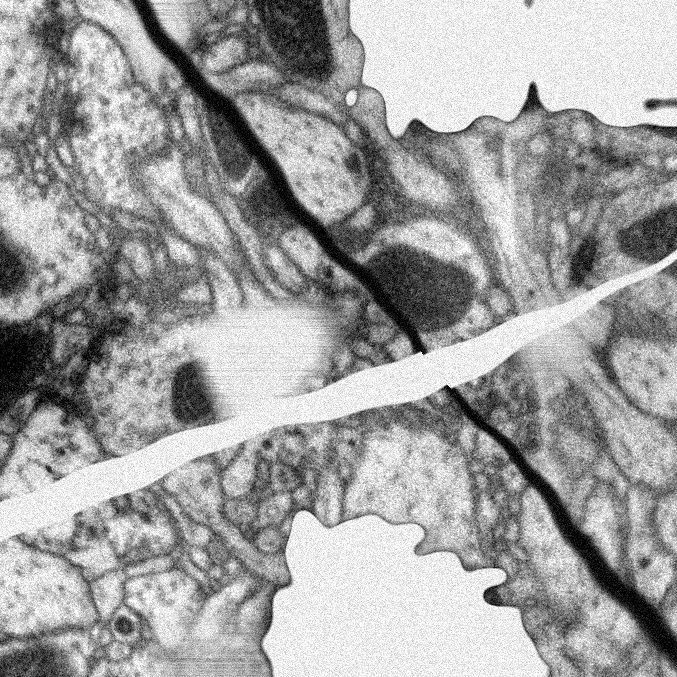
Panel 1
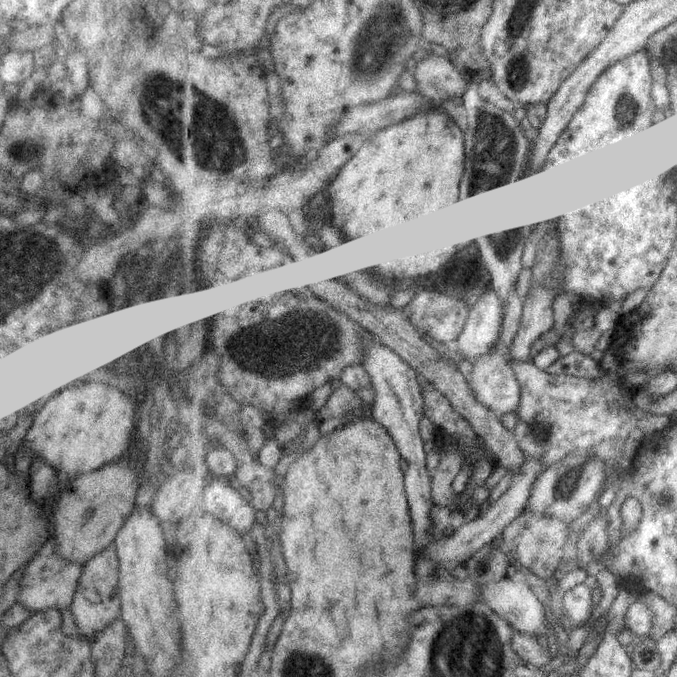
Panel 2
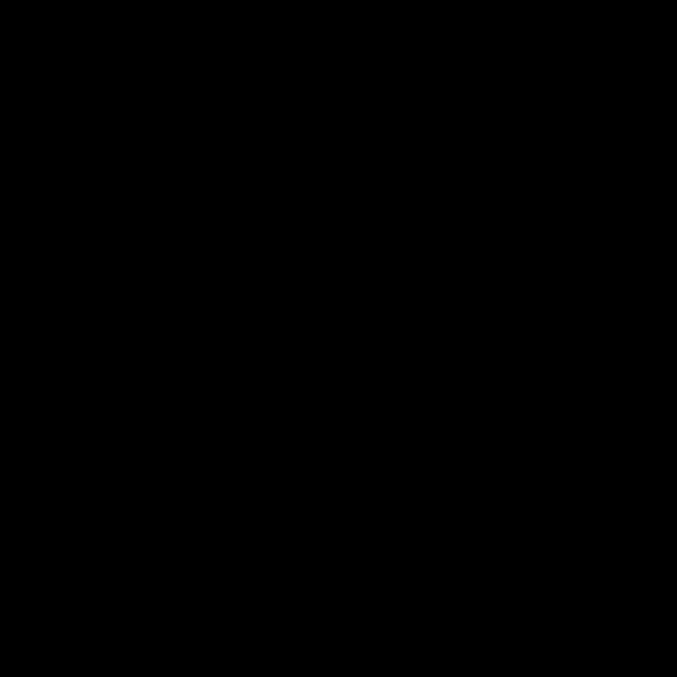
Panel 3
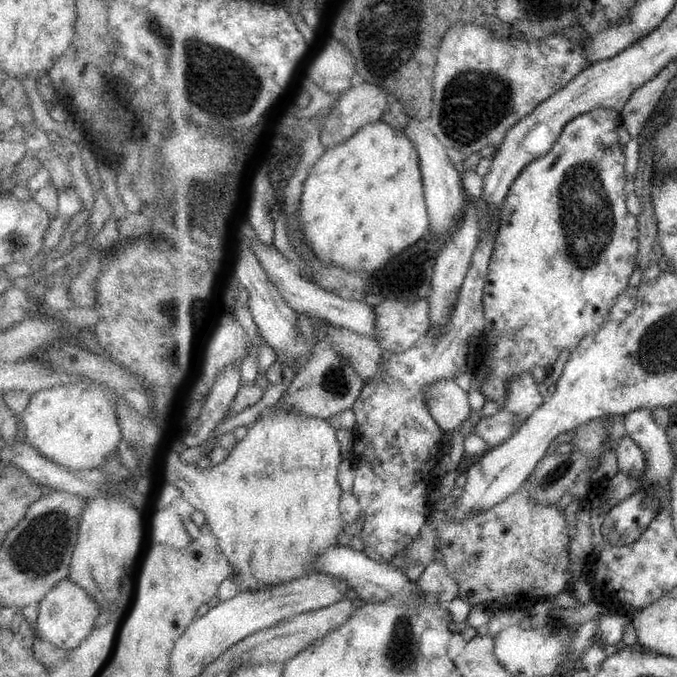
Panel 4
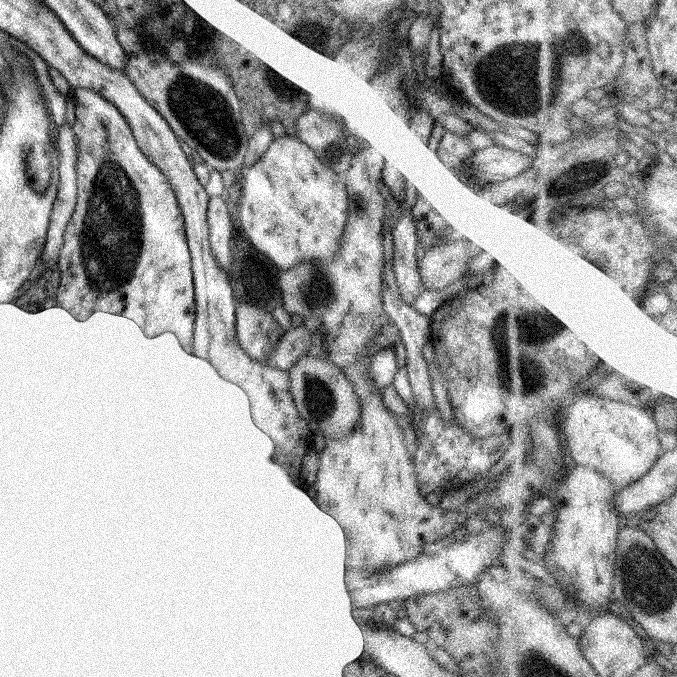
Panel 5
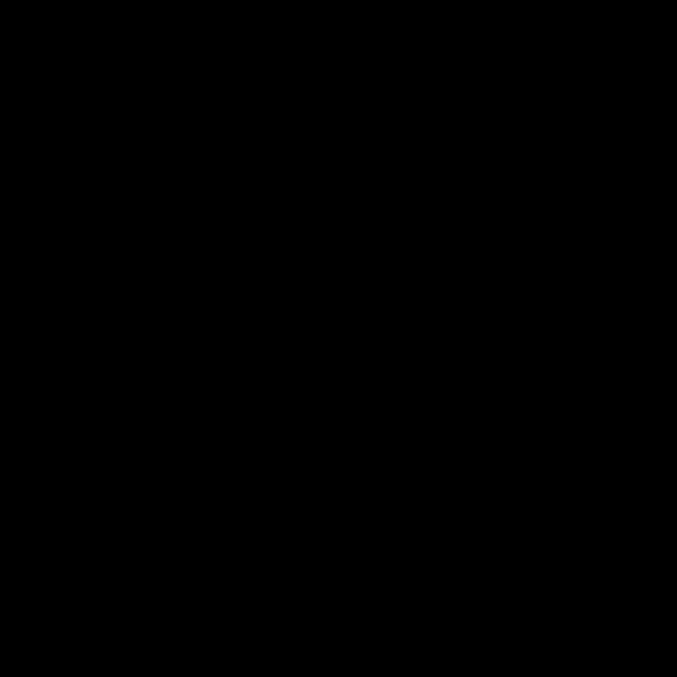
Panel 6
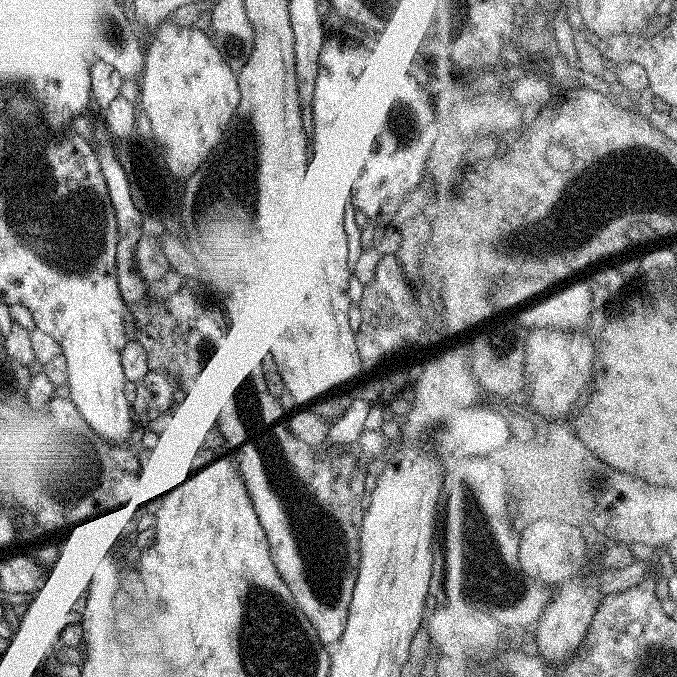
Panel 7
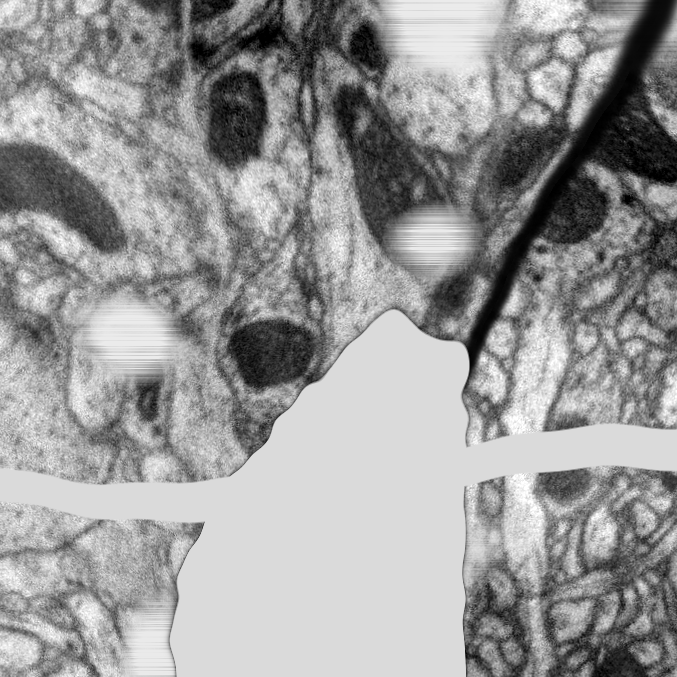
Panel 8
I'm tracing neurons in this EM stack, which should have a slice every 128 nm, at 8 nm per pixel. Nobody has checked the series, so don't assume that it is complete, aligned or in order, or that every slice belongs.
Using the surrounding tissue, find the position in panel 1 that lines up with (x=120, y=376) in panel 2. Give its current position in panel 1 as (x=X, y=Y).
(x=603, y=313)

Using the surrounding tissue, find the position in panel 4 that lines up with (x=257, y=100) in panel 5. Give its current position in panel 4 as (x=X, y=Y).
(x=415, y=70)

